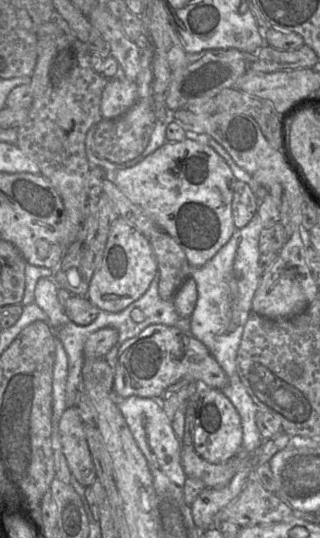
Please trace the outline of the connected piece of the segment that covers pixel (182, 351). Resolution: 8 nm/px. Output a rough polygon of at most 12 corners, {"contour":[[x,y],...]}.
{"contour":[[146,327],[116,353],[116,398],[229,379],[192,332]]}

